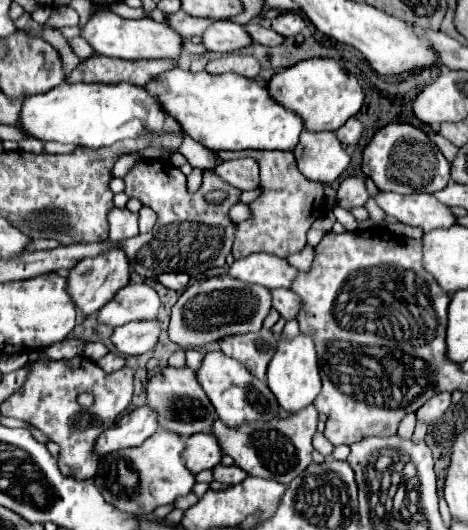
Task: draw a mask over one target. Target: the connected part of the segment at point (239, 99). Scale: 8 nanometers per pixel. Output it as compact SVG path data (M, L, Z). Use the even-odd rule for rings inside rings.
M171 68L171 72L163 72L163 76L157 76L149 84L145 84L147 92L155 92L159 96L159 104L163 104L163 110L179 122L183 128L183 134L201 142L209 150L247 150L247 148L257 148L257 150L293 150L295 144L299 142L299 134L303 132L303 120L277 104L265 86L261 86L255 80L249 80L245 76L227 72L213 76L209 72L187 72L181 68Z

